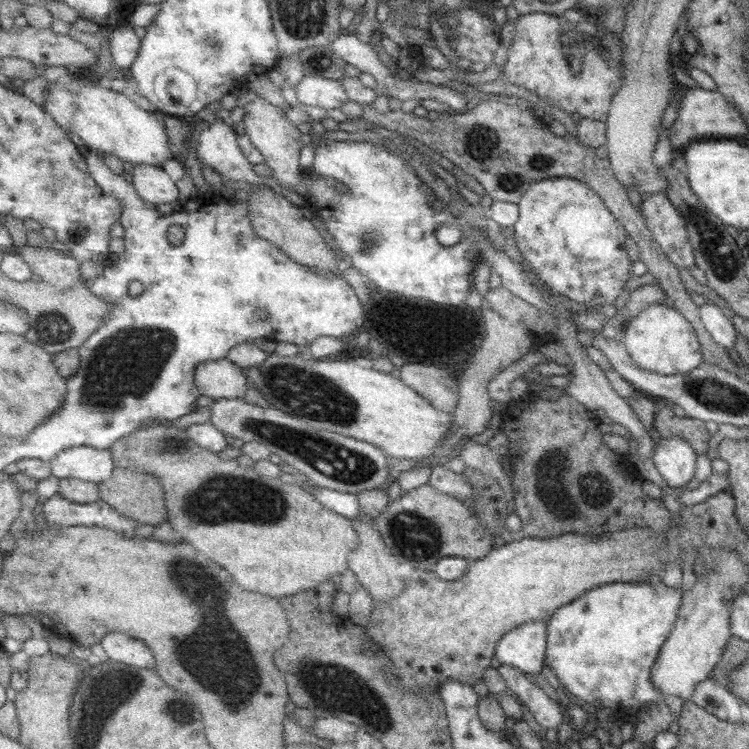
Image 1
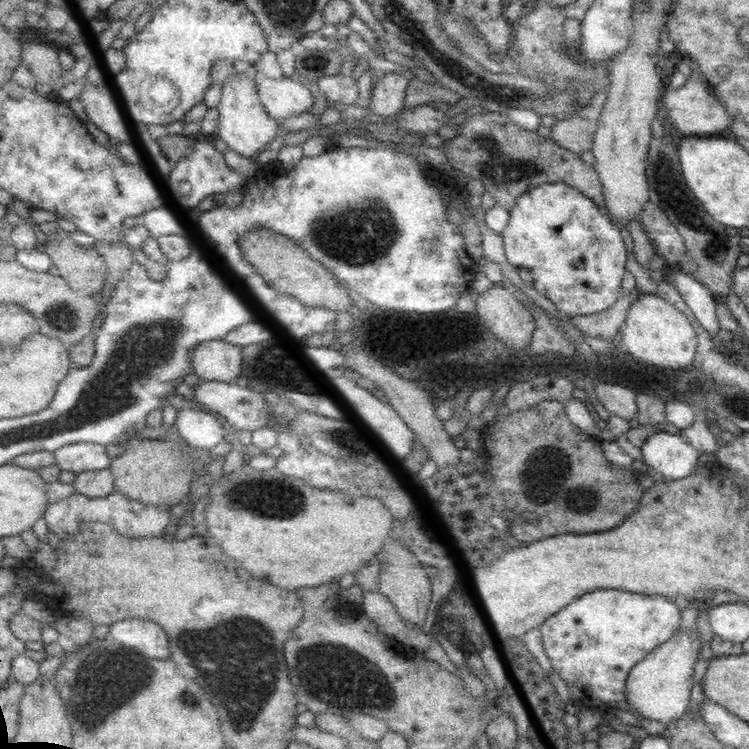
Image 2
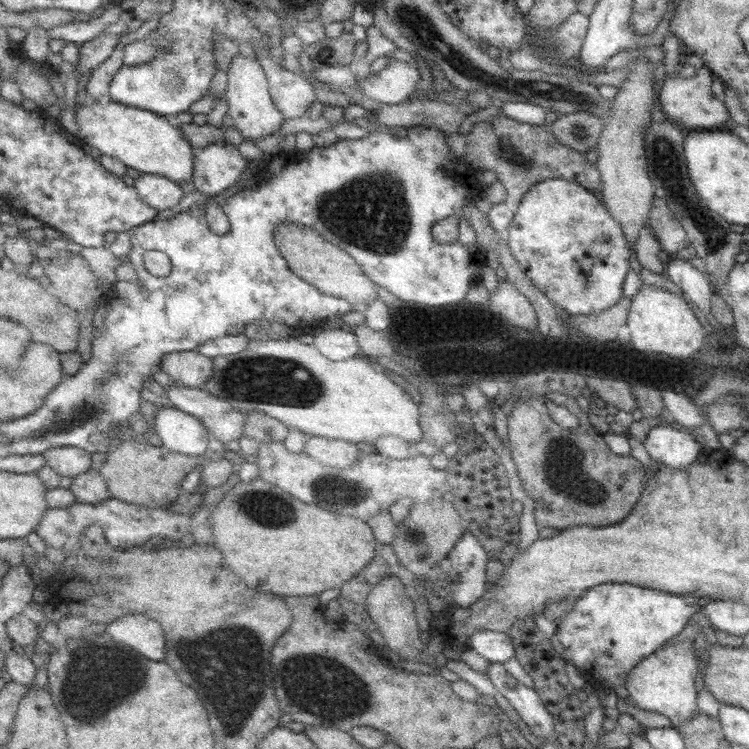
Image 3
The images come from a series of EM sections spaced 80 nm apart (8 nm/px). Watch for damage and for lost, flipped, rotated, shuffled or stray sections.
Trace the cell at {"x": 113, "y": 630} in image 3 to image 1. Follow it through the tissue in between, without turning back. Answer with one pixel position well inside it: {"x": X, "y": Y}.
{"x": 123, "y": 647}

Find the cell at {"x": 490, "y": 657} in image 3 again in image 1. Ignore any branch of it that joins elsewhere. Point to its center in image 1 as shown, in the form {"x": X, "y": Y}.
{"x": 523, "y": 648}

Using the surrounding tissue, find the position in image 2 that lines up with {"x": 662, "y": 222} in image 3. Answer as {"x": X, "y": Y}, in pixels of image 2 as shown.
{"x": 657, "y": 225}

